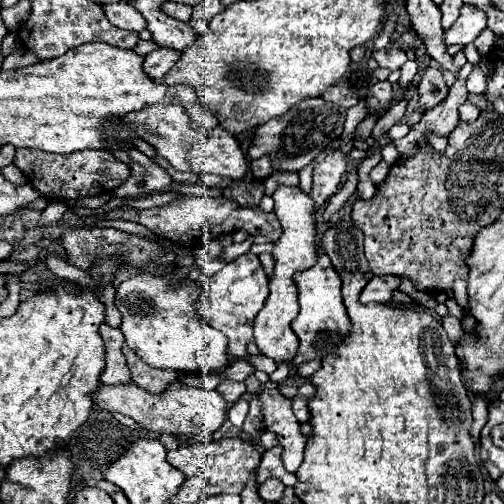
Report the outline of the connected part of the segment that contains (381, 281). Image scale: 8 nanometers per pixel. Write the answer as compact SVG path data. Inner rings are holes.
M373 276L368 286L362 290L360 294L360 302L362 304L370 304L370 302L390 302L392 292L400 286L402 278L400 276Z

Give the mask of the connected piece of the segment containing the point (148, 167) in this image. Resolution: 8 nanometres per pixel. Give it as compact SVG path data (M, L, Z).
M120 146L120 150L112 150L112 152L116 158L120 158L132 170L126 184L122 184L118 190L114 190L116 196L138 198L138 196L154 194L154 192L164 192L172 186L172 178L158 164L154 164L148 156L144 156L136 148Z

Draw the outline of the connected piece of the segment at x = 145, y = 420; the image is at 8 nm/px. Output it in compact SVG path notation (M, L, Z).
M180 380L172 382L162 394L150 394L142 390L136 384L118 384L118 386L98 386L94 394L90 394L94 404L102 410L108 412L120 412L124 416L134 418L140 426L158 432L158 434L188 434L196 436L208 431L208 434L216 432L216 428L224 422L226 418L226 402L216 390L204 390L204 388L194 388L186 386Z

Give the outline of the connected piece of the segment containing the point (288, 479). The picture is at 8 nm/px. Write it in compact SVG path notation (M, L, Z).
M274 446L262 454L262 460L258 464L258 470L262 470L262 474L256 474L256 484L264 484L268 478L280 478L280 482L284 482L284 486L296 484L296 476L286 472L286 468L282 466L280 454L282 454L280 446Z

